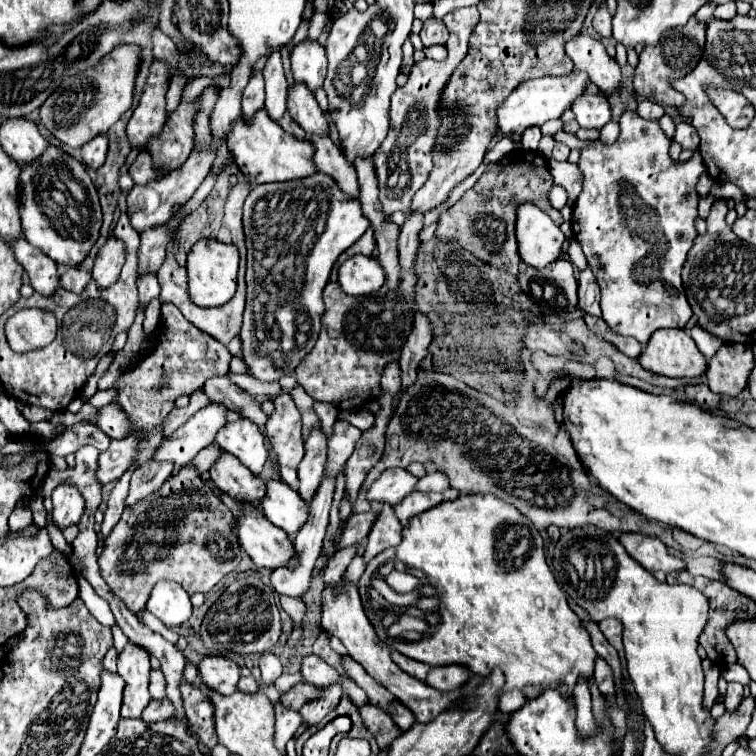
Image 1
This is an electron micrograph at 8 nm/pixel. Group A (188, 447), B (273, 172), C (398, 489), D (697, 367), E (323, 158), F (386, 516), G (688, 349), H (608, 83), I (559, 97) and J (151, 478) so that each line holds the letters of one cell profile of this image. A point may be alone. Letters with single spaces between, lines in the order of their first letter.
A
B
C
D G
E
F
H
I
J

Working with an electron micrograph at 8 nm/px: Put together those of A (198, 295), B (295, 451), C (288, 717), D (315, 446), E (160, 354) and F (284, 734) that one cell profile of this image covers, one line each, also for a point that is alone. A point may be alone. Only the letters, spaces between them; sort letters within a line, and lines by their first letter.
A
B
C F
D
E

